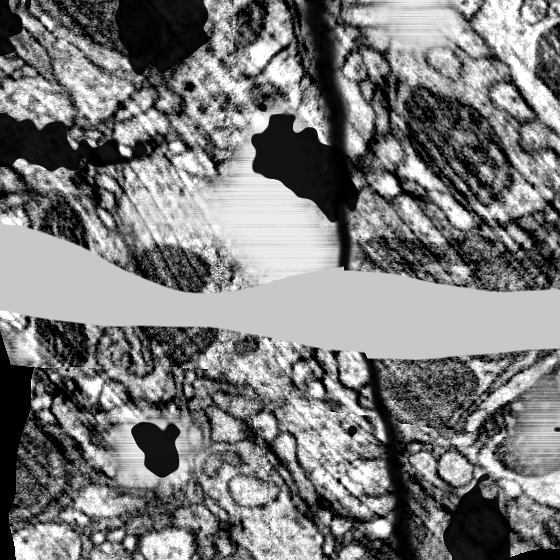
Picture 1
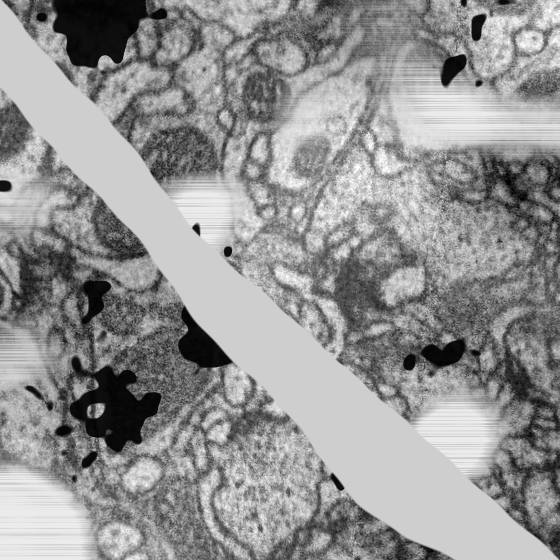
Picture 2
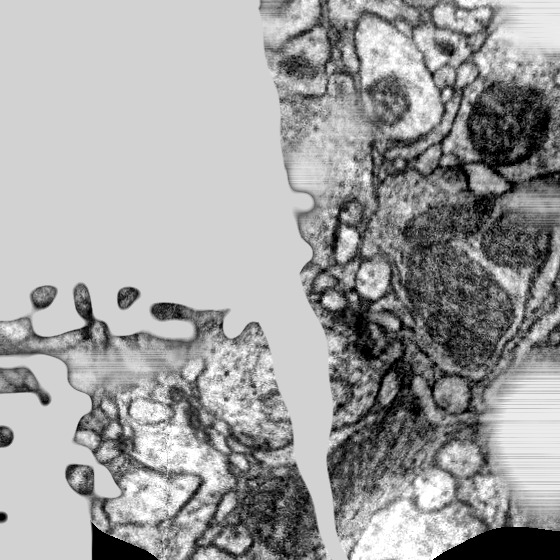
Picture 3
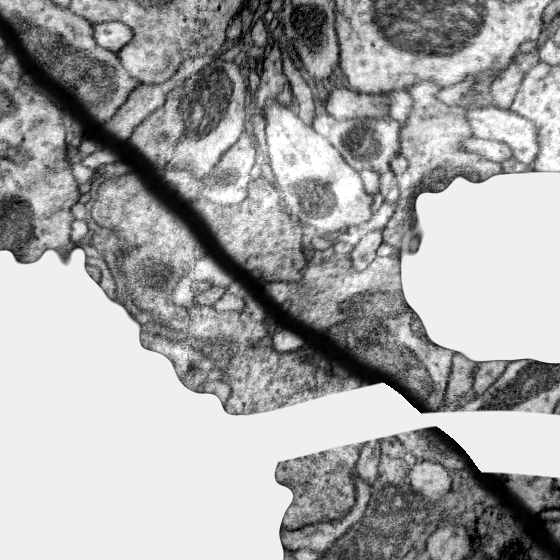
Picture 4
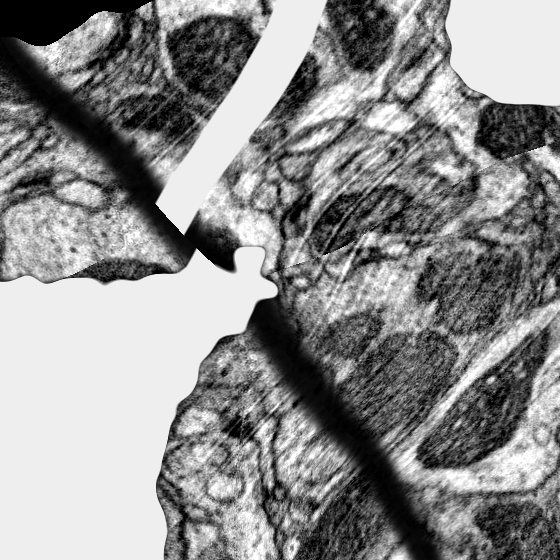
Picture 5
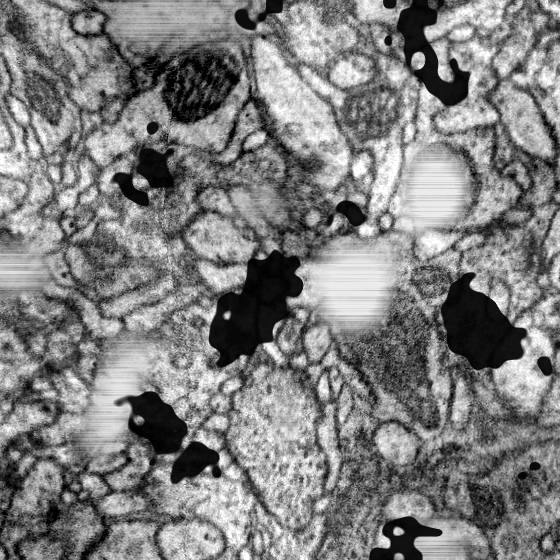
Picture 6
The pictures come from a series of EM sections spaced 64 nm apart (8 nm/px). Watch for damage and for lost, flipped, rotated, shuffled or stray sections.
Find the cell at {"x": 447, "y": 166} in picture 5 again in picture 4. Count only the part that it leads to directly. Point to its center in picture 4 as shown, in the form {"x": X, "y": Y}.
{"x": 495, "y": 152}

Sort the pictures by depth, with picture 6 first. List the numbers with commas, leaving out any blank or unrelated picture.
6, 2, 4, 3, 1, 5

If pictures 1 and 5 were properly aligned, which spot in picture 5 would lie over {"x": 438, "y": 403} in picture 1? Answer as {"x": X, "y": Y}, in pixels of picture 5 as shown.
{"x": 412, "y": 395}

